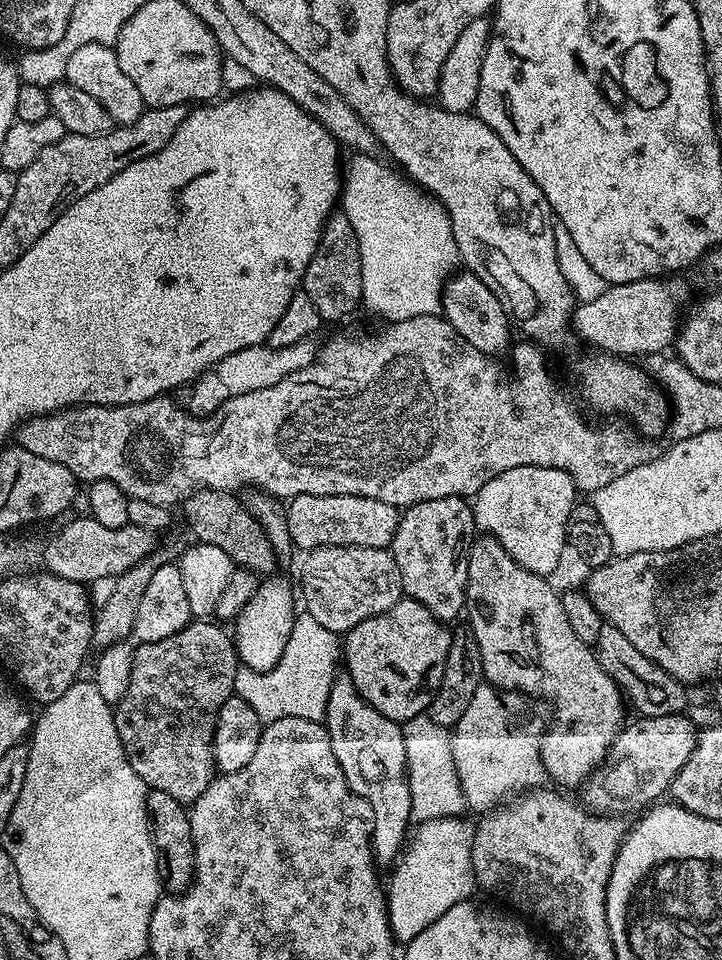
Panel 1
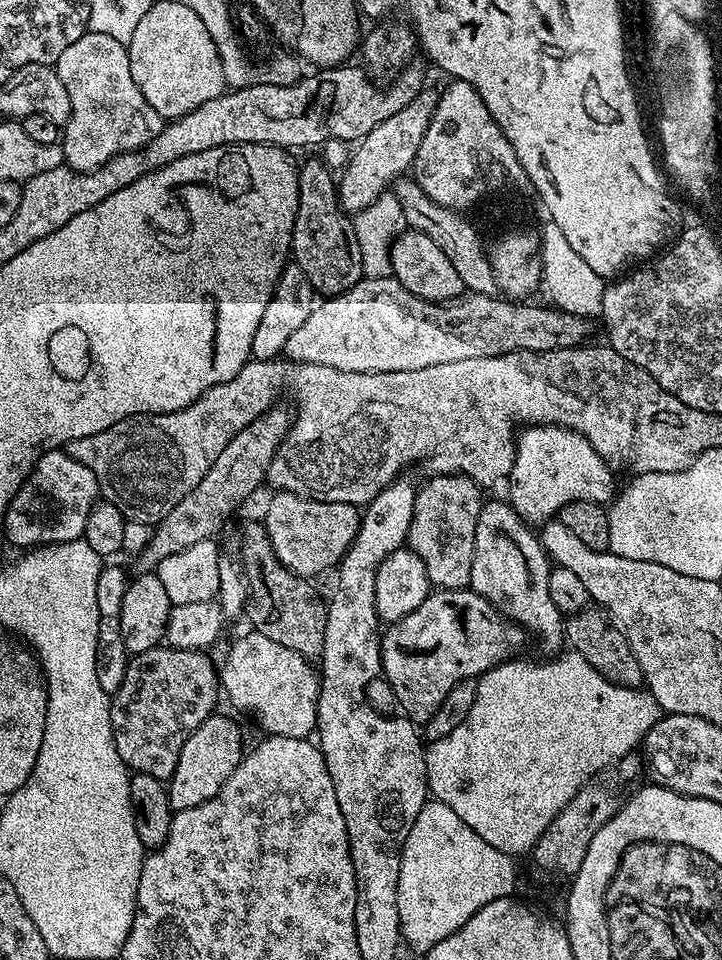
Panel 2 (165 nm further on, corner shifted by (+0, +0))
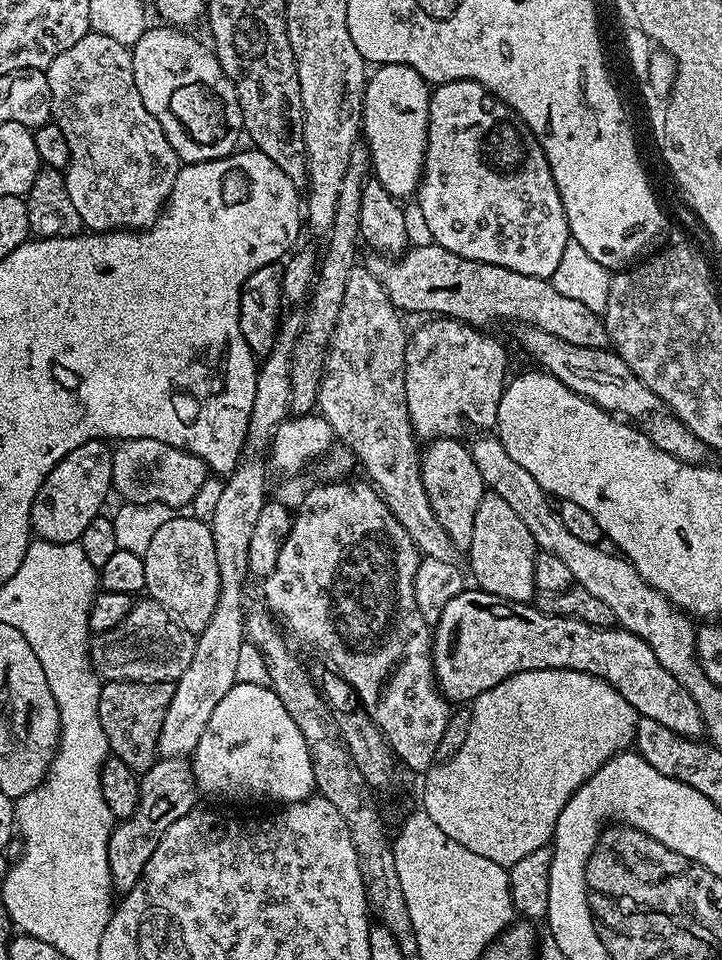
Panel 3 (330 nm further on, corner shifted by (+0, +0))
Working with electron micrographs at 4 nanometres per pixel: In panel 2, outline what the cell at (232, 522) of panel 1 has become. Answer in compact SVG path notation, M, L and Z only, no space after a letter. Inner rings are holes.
M263 523L248 524L240 536L239 559L244 566L244 577L248 579L248 599L246 617L253 629L273 642L279 642L289 650L309 658L319 657L326 638L325 601L316 597L309 581L302 576L295 576L286 566L278 562L274 546L266 534Z

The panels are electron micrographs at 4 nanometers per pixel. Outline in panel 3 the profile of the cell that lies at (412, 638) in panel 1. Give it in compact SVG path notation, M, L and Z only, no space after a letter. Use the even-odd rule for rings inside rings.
M465 590L459 592L450 602L446 602L446 610L437 618L432 633L432 671L436 674L436 684L445 700L449 702L471 702L486 690L498 686L498 682L506 682L514 674L522 674L530 670L578 670L599 680L605 680L630 706L634 706L637 717L645 716L653 722L662 722L669 733L689 738L700 738L705 735L702 722L702 710L698 710L698 702L690 698L690 694L658 662L654 650L642 642L633 632L613 626L611 628L596 628L574 616L551 616L541 614L531 603L519 604L503 600L489 592Z

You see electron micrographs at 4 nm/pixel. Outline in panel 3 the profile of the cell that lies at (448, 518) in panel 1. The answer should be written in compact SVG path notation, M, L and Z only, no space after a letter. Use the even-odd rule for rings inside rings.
M459 439L431 441L420 456L420 473L426 498L430 498L430 506L438 522L442 522L442 530L446 530L452 547L467 550L470 538L474 538L474 514L478 514L478 502L482 502L486 489L478 466L474 466L471 447L460 443L464 442Z

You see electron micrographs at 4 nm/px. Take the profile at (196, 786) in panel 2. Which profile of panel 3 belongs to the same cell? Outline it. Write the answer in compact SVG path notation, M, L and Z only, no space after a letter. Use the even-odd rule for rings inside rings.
M182 756L157 759L151 770L139 777L140 797L136 813L129 820L121 820L113 827L108 843L108 861L112 875L112 887L117 893L129 892L138 882L150 854L158 846L162 834L197 807L198 789L192 773L191 763Z

